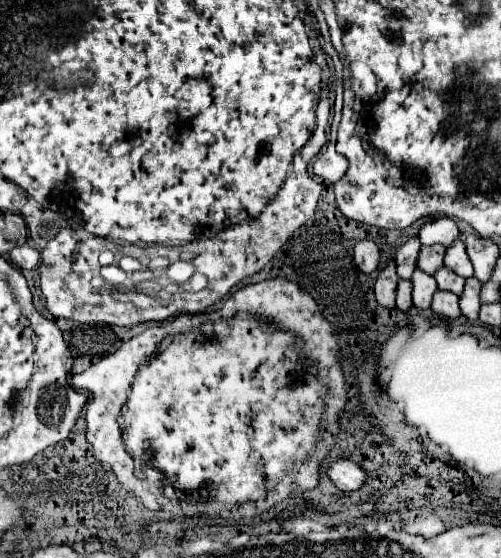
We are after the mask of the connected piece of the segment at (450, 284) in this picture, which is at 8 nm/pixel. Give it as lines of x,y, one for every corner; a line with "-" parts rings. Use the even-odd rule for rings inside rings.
445,266
441,270
437,270
435,274
435,280
437,280
437,288
439,290
447,290
447,292
453,292
457,296
461,296
461,290
465,286
465,278
453,274
451,270
447,270

